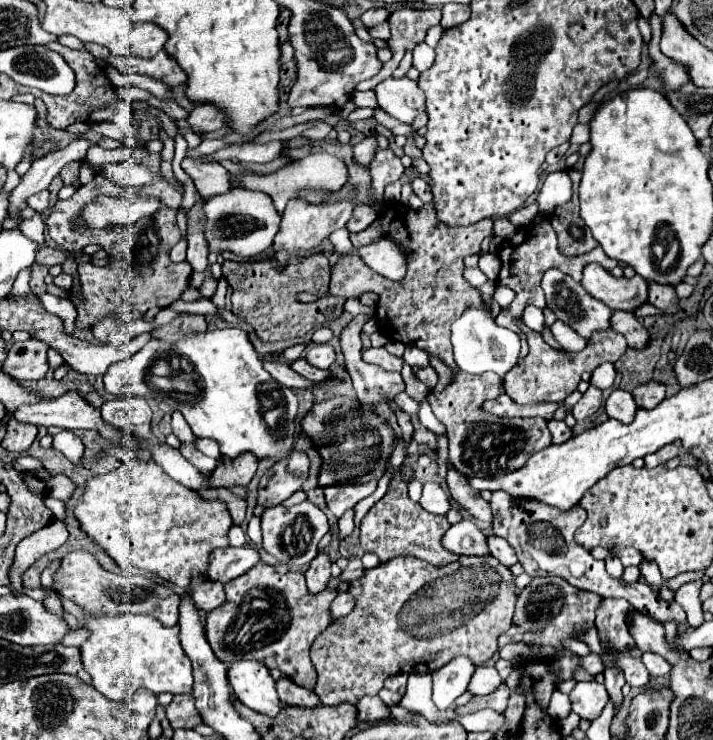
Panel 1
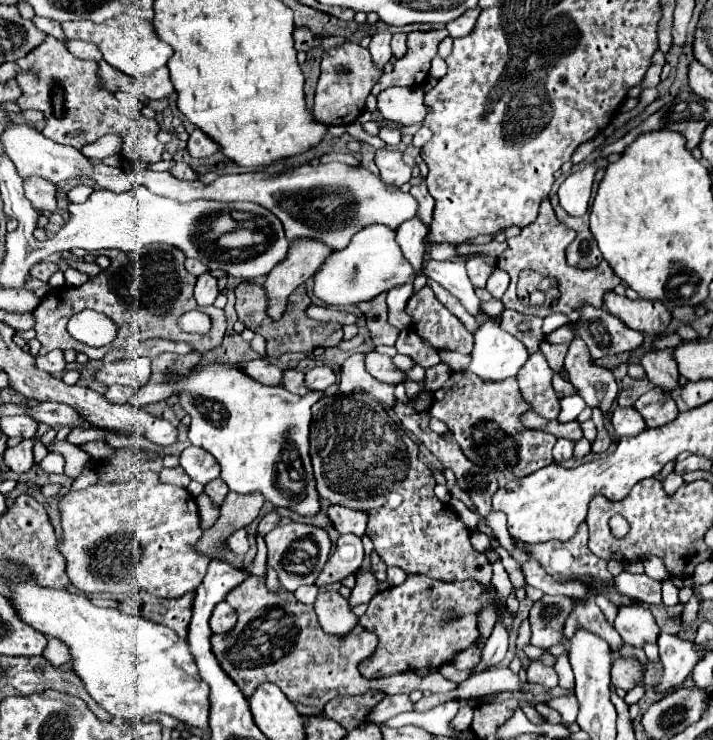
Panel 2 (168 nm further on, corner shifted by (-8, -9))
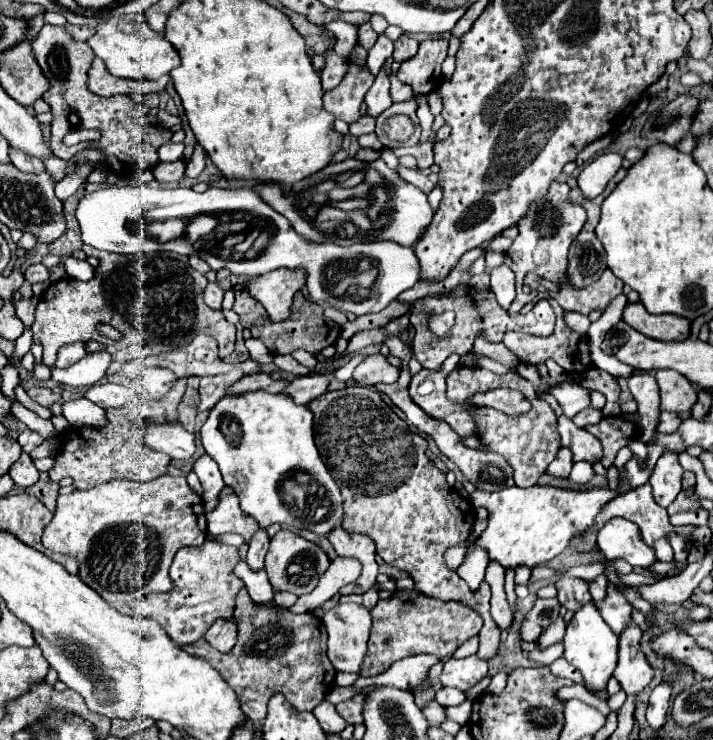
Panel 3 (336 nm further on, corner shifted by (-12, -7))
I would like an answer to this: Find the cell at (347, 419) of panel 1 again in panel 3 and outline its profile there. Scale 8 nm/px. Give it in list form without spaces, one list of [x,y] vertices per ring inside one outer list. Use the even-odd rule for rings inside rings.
[[[346,387],[346,389],[340,389],[340,391],[326,391],[324,395],[312,399],[312,401],[308,403],[308,409],[314,413],[314,439],[316,439],[316,447],[318,447],[320,455],[322,455],[322,459],[324,459],[328,471],[332,471],[332,477],[336,479],[336,483],[338,483],[338,487],[340,487],[340,491],[342,491],[342,497],[345,500],[344,519],[342,522],[345,531],[348,533],[362,533],[362,535],[368,535],[368,537],[374,541],[374,545],[376,545],[376,553],[378,553],[388,565],[394,565],[394,567],[398,567],[398,569],[402,569],[402,571],[408,571],[408,573],[412,575],[412,579],[414,579],[414,589],[416,589],[418,593],[424,593],[424,595],[428,595],[428,597],[436,597],[436,599],[442,599],[442,601],[458,601],[458,603],[462,603],[462,605],[466,605],[466,607],[478,611],[478,613],[482,615],[482,619],[484,619],[484,627],[482,627],[482,631],[480,631],[480,635],[478,635],[478,637],[480,637],[480,649],[478,649],[476,655],[482,657],[482,659],[490,659],[490,657],[498,651],[498,645],[500,645],[500,629],[498,629],[498,625],[494,623],[494,619],[490,617],[490,587],[488,587],[488,583],[482,583],[482,587],[480,587],[476,593],[472,593],[472,591],[468,589],[466,581],[462,581],[456,573],[452,573],[452,571],[446,569],[444,559],[442,559],[442,555],[444,555],[444,551],[446,551],[448,547],[452,547],[452,545],[456,545],[456,543],[460,543],[462,539],[468,537],[470,527],[472,527],[472,523],[474,523],[474,507],[472,507],[472,503],[470,503],[468,499],[464,499],[462,495],[458,497],[458,495],[454,493],[454,489],[452,489],[452,487],[448,485],[448,481],[446,481],[446,475],[430,461],[430,457],[426,457],[426,449],[428,449],[426,439],[420,437],[420,435],[416,435],[416,433],[412,433],[410,427],[408,427],[408,423],[406,423],[404,417],[400,415],[400,411],[398,411],[396,407],[388,405],[388,403],[384,401],[384,397],[382,397],[376,389],[372,389],[372,387]]]

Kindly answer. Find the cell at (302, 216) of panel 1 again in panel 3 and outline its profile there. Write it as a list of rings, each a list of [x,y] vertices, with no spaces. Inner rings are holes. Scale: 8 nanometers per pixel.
[[[276,269],[244,283],[244,291],[262,303],[272,321],[284,321],[290,317],[292,297],[304,287],[304,271]]]

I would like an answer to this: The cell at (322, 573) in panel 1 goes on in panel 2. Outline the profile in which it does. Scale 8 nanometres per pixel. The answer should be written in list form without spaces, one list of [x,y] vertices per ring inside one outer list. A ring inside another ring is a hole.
[[[318,593],[316,603],[314,603],[314,611],[318,615],[318,621],[322,625],[322,629],[330,635],[346,635],[354,625],[356,625],[356,615],[352,613],[352,609],[348,607],[346,599],[340,593]]]

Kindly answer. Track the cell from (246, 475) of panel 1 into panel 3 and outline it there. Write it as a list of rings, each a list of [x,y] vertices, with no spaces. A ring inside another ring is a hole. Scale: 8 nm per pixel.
[[[206,539],[202,547],[184,547],[176,553],[170,567],[172,589],[168,593],[152,593],[142,599],[140,617],[158,621],[166,635],[176,645],[188,645],[198,641],[216,619],[232,619],[236,607],[234,599],[244,587],[234,575],[234,567],[240,561],[236,547],[220,545],[218,541]]]

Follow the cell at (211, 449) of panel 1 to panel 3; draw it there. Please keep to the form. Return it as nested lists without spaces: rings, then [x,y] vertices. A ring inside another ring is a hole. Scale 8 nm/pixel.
[[[202,455],[196,463],[194,463],[194,473],[198,475],[202,487],[204,487],[204,509],[206,513],[210,513],[218,501],[220,501],[220,491],[224,489],[224,479],[220,475],[220,469],[216,467],[216,461],[210,455]]]

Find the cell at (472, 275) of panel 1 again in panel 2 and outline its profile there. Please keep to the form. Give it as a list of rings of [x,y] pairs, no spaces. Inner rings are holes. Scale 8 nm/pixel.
[[[470,259],[466,263],[466,271],[468,271],[468,277],[474,287],[486,287],[486,281],[488,281],[490,273],[494,271],[494,265],[488,265],[480,259]]]

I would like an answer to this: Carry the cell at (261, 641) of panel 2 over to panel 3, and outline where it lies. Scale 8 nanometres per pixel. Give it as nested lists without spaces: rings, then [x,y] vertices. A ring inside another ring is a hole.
[[[242,589],[236,597],[234,621],[238,625],[238,639],[230,653],[220,655],[200,639],[194,647],[184,645],[182,649],[190,655],[202,657],[216,667],[222,679],[236,691],[240,707],[252,723],[266,719],[268,699],[282,693],[286,701],[298,711],[312,711],[324,701],[328,689],[334,685],[336,669],[326,657],[326,635],[322,621],[312,613],[296,615],[292,611],[278,611],[270,603],[256,605]]]

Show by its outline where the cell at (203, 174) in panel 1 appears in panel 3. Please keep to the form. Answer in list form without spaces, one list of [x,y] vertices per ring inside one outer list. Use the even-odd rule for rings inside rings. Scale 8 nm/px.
[[[176,159],[176,161],[158,163],[152,169],[152,173],[154,173],[154,179],[158,183],[174,183],[174,181],[180,181],[184,177],[184,167],[186,167],[186,163],[182,159]]]

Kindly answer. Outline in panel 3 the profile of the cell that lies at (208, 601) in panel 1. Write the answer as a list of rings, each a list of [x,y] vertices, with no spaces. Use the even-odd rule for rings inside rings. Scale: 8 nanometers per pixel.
[[[216,621],[204,635],[204,639],[218,649],[220,653],[230,653],[236,643],[236,623],[234,621]]]

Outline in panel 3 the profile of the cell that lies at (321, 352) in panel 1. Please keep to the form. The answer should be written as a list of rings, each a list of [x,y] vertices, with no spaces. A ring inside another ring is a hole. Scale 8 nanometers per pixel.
[[[330,373],[328,375],[306,375],[306,377],[296,377],[288,387],[284,387],[284,395],[292,395],[292,399],[298,405],[306,405],[312,399],[320,397],[322,393],[326,393],[328,389],[328,381],[330,381]]]

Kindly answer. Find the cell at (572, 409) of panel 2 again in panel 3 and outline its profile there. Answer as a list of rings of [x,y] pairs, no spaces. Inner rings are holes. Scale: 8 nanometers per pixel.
[[[562,379],[562,381],[552,383],[550,395],[558,401],[558,405],[562,407],[562,411],[568,417],[574,417],[578,411],[582,411],[590,405],[590,391],[570,379]]]

